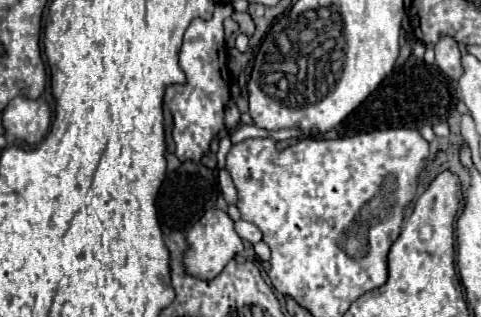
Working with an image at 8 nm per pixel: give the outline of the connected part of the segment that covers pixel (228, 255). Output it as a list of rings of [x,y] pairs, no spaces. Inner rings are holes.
[[[207,210],[189,230],[187,230],[187,250],[183,252],[183,266],[185,272],[201,278],[201,280],[213,280],[223,272],[227,262],[243,250],[243,240],[237,236],[233,228],[233,220],[223,210]]]

